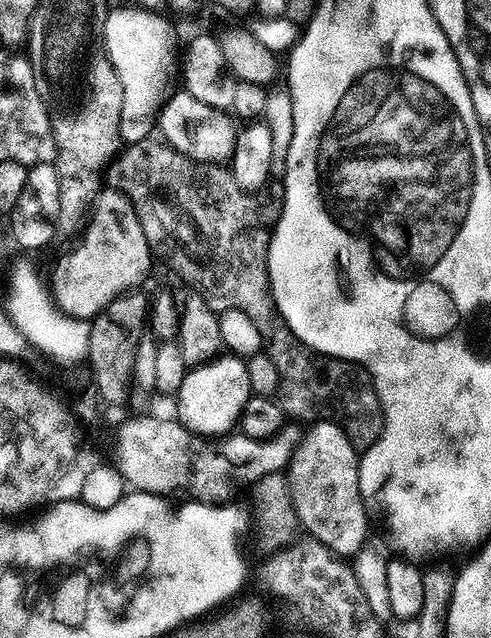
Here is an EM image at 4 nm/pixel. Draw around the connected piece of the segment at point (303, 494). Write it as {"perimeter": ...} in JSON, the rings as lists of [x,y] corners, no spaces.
{"perimeter":[[[319,419],[300,437],[300,444],[288,462],[286,475],[294,498],[294,510],[301,529],[325,544],[336,556],[355,557],[365,547],[370,513],[360,493],[360,456],[343,428],[331,420]]]}

